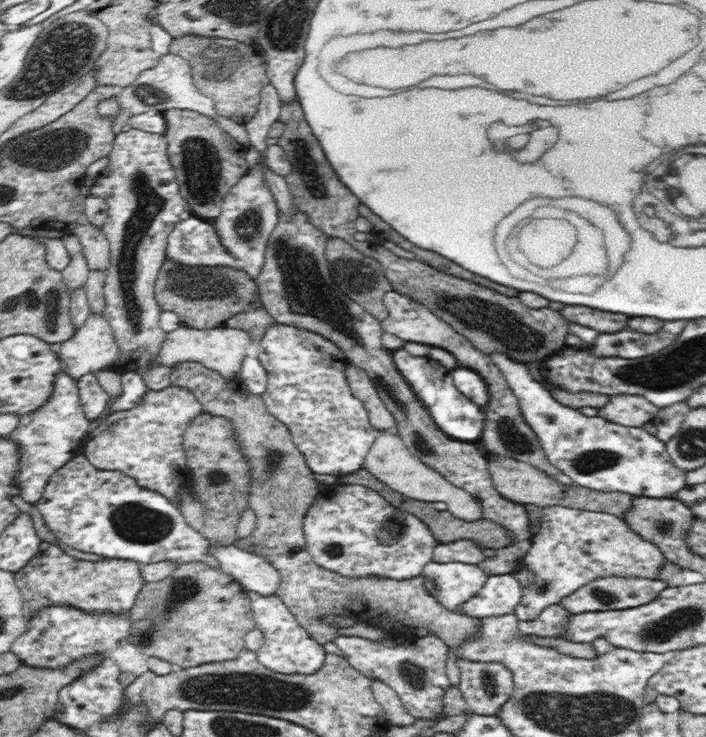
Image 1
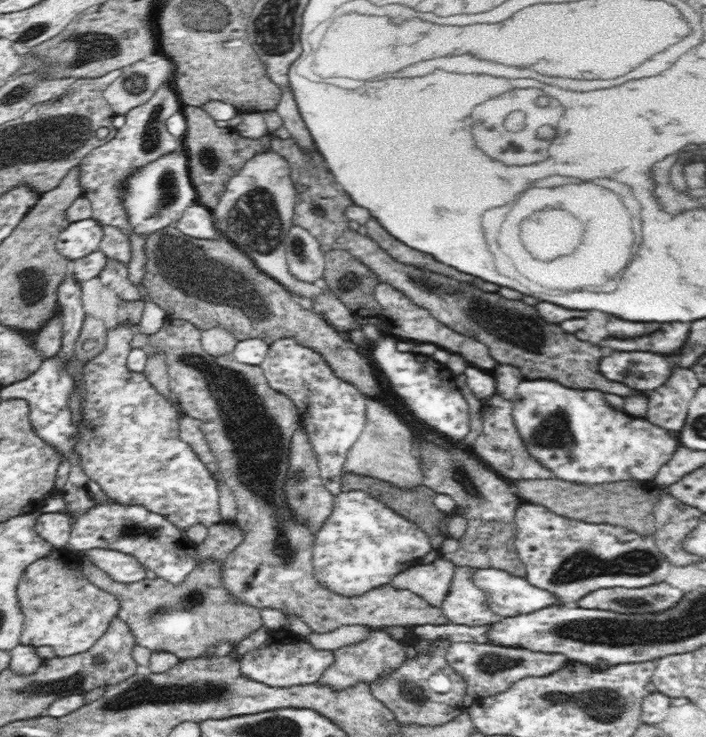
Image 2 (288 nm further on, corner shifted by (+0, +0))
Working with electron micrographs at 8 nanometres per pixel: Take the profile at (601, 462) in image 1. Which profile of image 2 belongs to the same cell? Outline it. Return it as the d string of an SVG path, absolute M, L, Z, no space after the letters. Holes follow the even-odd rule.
M522 380L516 388L514 404L514 426L520 440L526 444L528 454L538 460L546 470L554 472L558 480L570 480L572 484L602 484L620 480L652 480L662 466L672 458L680 446L678 438L670 436L670 430L648 422L646 418L634 418L622 410L612 408L606 402L606 392L600 390L574 390L554 380Z

